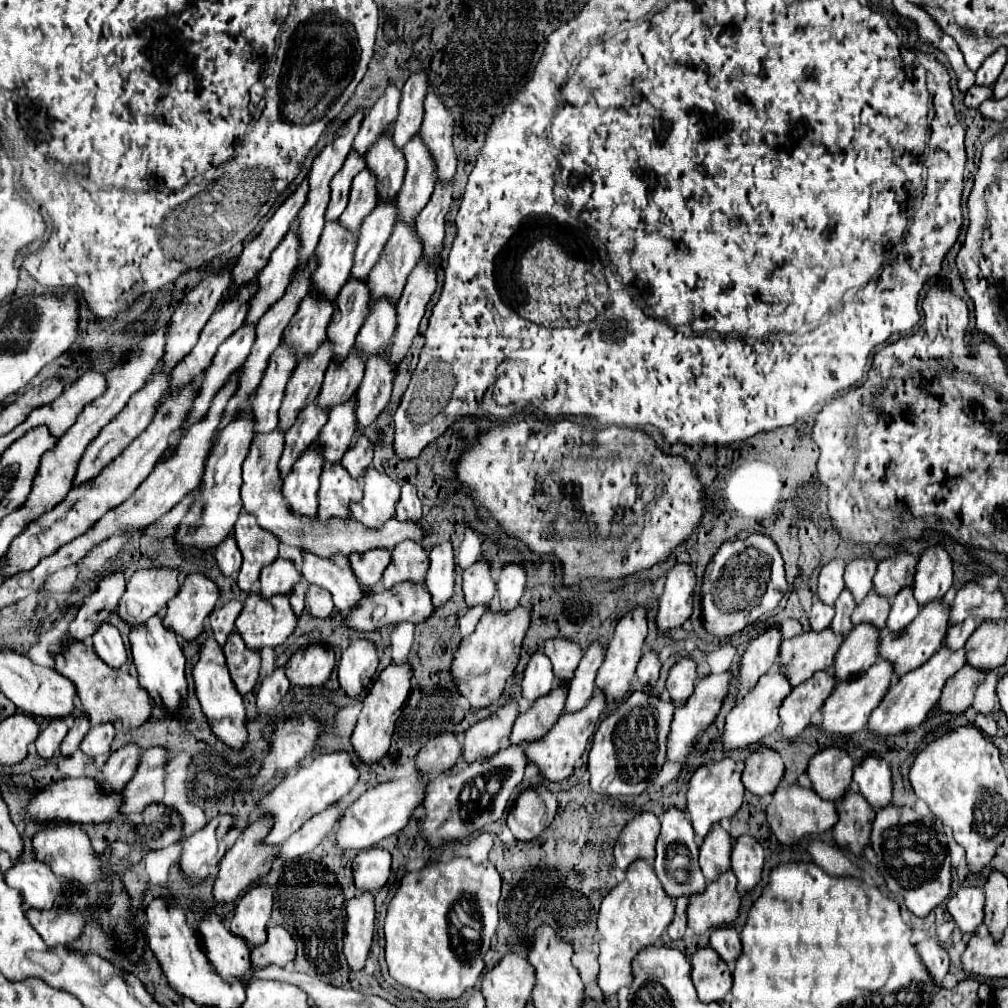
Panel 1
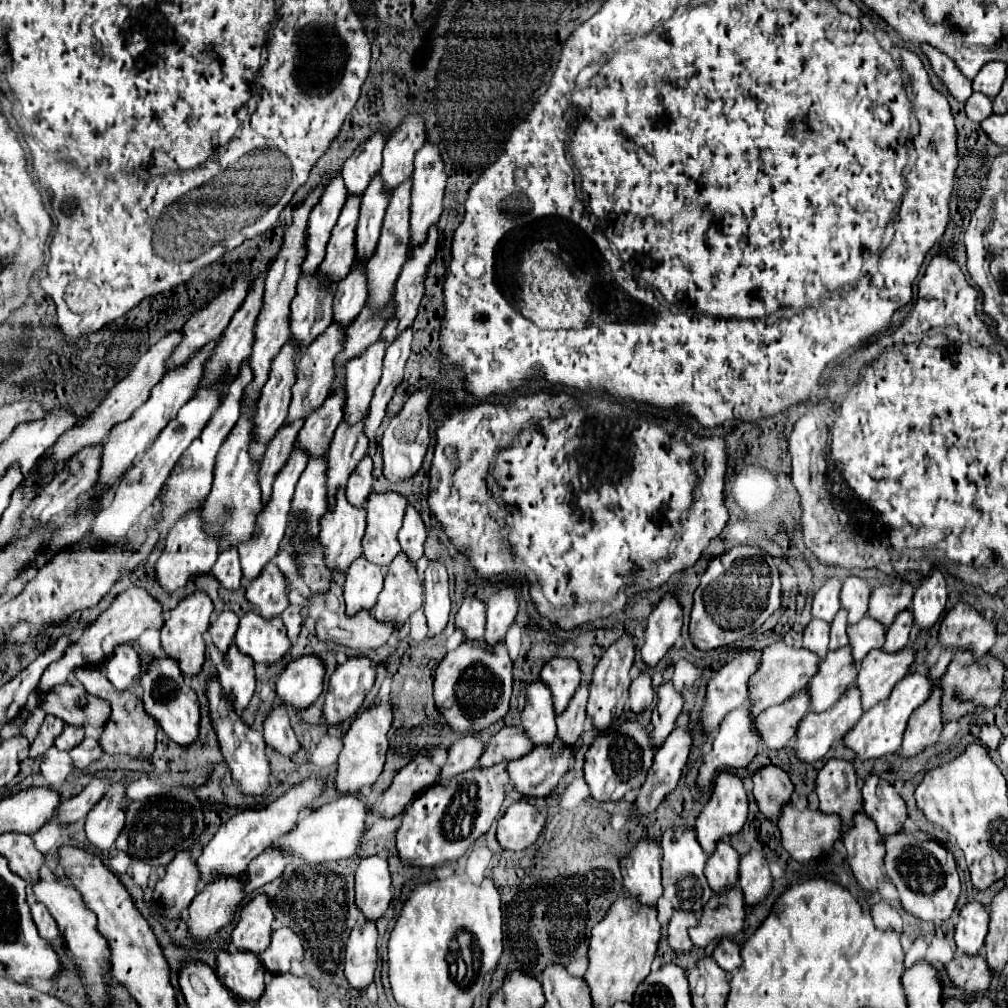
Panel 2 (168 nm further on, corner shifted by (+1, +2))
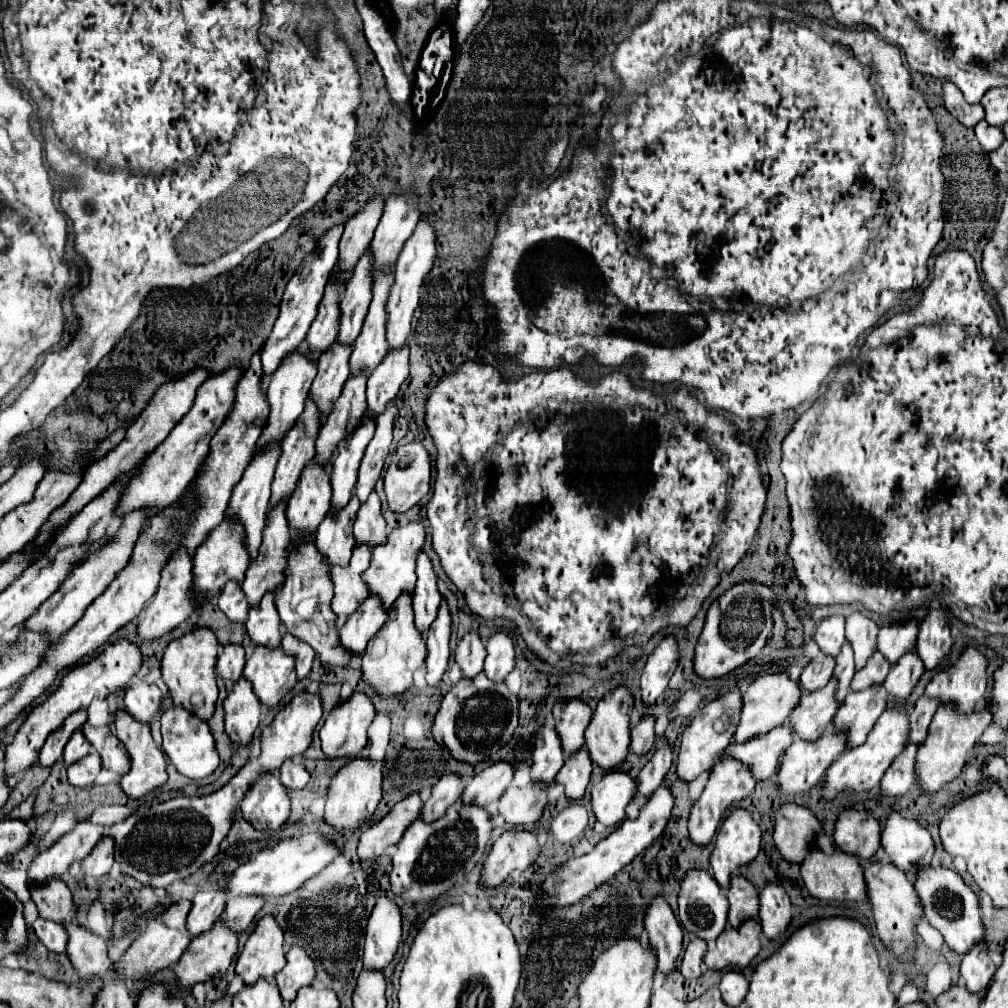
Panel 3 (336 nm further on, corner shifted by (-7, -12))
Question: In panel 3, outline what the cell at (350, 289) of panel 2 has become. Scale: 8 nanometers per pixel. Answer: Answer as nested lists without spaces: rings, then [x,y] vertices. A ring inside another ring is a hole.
[[[333,343],[321,357],[319,357],[319,373],[311,385],[309,397],[321,407],[321,415],[329,415],[333,399],[341,395],[343,383],[349,377],[349,357],[353,345],[347,343]]]

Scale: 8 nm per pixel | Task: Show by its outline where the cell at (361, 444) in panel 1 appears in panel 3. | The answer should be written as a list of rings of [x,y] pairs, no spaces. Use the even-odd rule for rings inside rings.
[[[375,491],[369,495],[365,503],[361,503],[353,529],[357,543],[367,543],[369,547],[385,543],[387,529],[385,529],[385,519],[381,515],[381,503]]]

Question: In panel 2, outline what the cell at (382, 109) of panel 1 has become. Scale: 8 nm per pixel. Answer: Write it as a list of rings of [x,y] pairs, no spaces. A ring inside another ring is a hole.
[[[375,133],[353,153],[351,159],[345,161],[341,175],[345,181],[347,197],[361,197],[361,193],[365,193],[365,189],[369,187],[369,181],[381,171],[381,151],[385,147],[385,141],[385,135]]]

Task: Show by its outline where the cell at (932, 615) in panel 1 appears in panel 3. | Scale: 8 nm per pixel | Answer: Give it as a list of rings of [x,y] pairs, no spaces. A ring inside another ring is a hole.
[[[875,683],[863,691],[853,691],[845,697],[841,703],[833,725],[837,729],[847,729],[849,731],[849,745],[861,745],[865,743],[867,735],[871,733],[873,725],[877,723],[879,715],[887,707],[887,689],[883,683]]]

